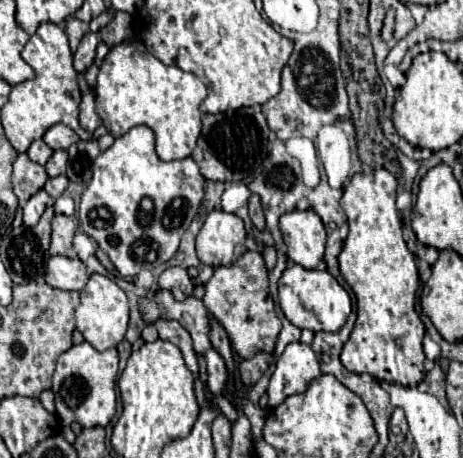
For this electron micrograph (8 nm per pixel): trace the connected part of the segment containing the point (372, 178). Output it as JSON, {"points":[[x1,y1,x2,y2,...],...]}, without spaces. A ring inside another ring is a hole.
{"points":[[388,170,354,174,342,190,340,206,348,218,348,238,338,256,340,274,356,294,356,324,342,348,340,360,354,374,370,374,374,380,418,386,426,376,422,350,424,324,416,312,418,268,416,258,402,238,402,222,396,208,398,180]]}

